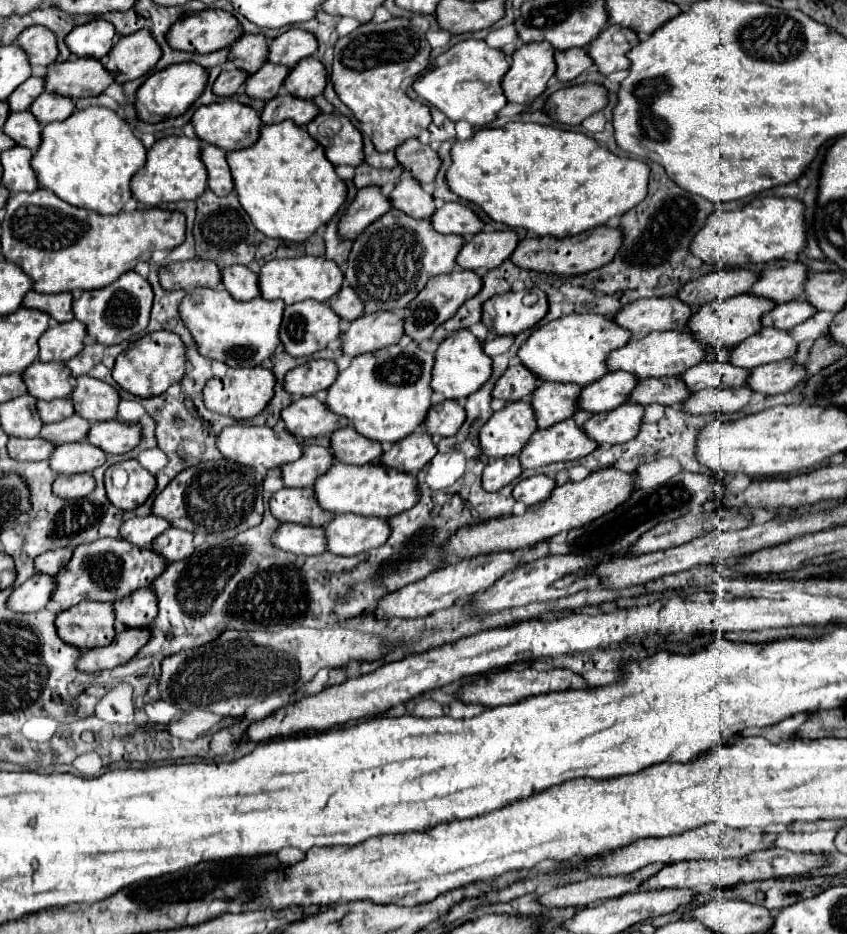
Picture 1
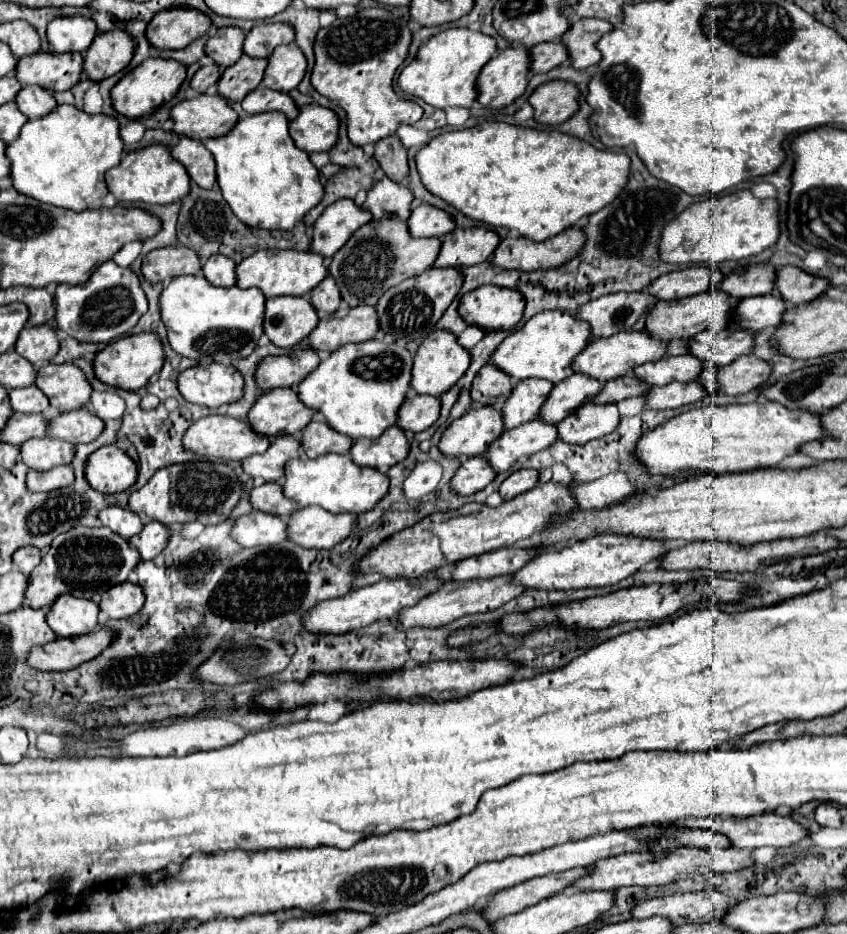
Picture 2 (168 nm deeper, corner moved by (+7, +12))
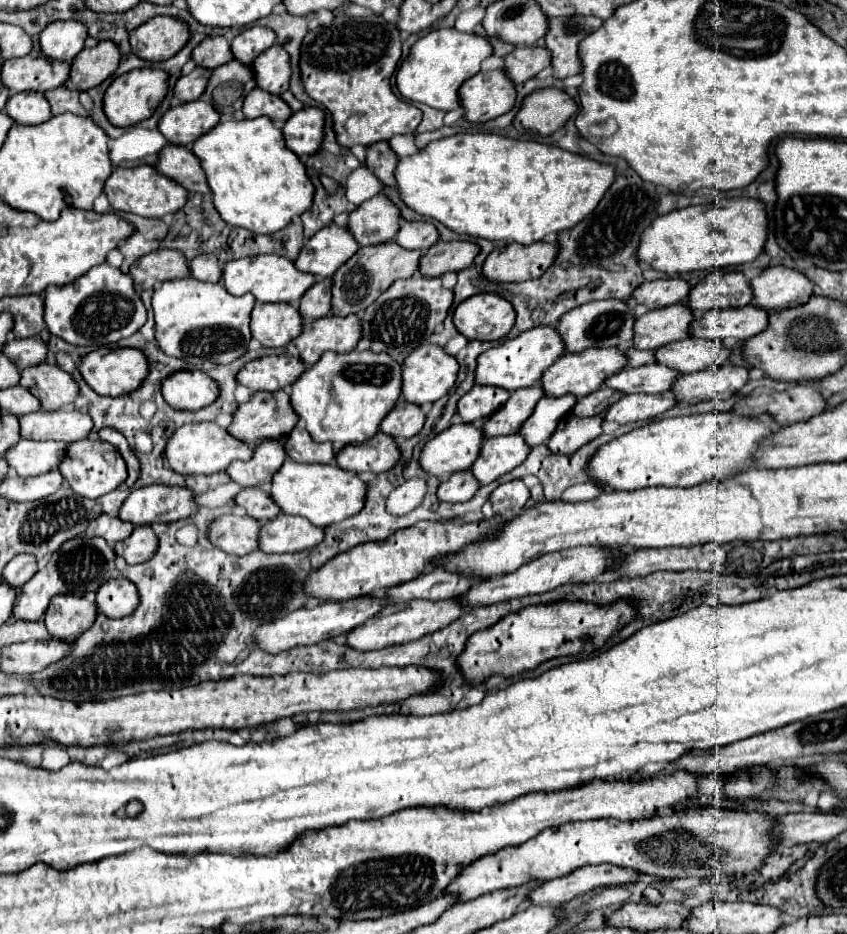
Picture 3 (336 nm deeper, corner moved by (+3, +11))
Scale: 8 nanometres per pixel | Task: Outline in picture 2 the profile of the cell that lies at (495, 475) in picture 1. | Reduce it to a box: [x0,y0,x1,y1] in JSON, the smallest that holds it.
[451,456,497,496]

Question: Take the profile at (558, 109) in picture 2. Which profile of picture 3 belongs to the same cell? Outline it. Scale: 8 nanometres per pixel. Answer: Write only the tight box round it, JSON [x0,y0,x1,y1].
[513,87,577,135]

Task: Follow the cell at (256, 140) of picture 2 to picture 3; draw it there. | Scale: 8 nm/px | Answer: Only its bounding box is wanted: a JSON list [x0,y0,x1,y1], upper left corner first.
[193,117,313,233]

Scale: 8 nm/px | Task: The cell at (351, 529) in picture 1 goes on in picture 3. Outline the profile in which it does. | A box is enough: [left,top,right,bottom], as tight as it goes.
[259,515,323,553]

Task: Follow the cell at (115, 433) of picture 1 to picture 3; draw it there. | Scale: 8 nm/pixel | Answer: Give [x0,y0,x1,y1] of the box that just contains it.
[19,407,91,443]

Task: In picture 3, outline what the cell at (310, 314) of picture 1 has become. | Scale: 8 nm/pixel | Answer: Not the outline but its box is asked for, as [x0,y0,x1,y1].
[251,303,303,347]

